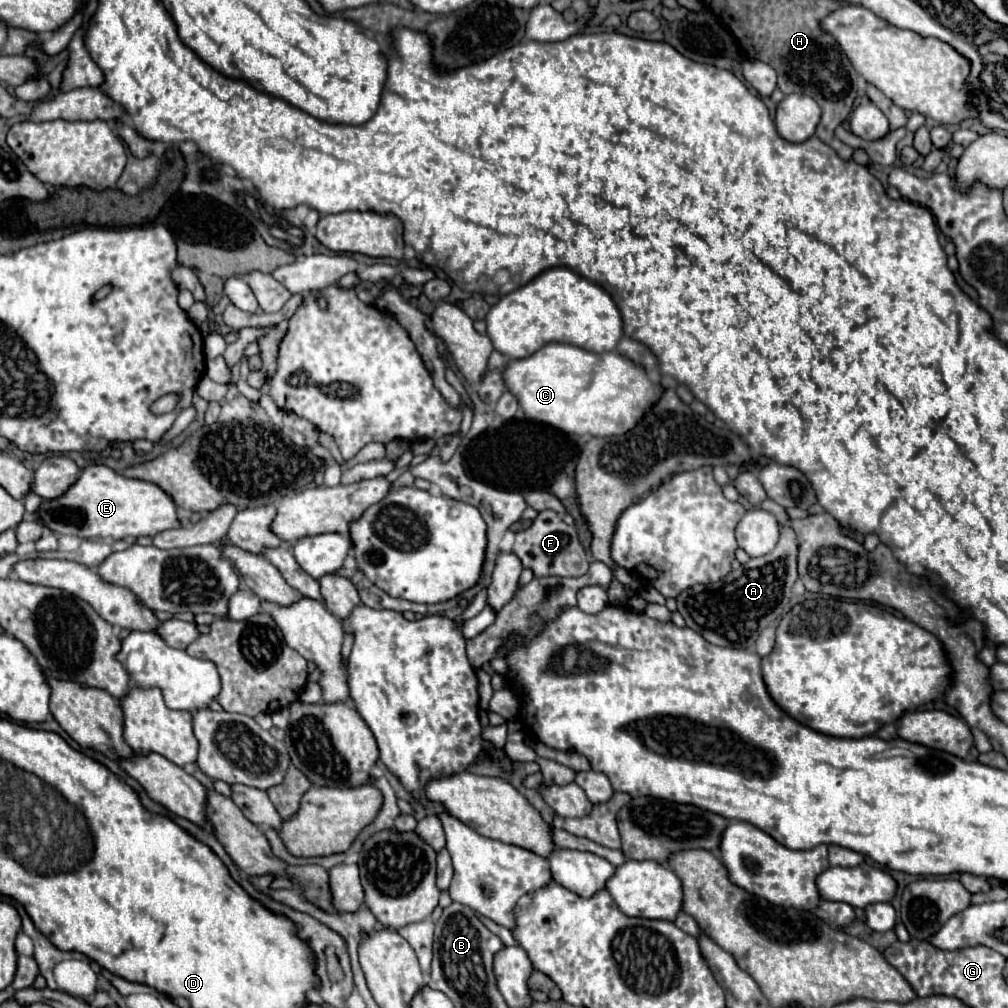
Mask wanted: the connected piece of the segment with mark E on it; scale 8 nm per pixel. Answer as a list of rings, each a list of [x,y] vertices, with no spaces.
[[[105,464],[85,466],[65,494],[53,500],[43,500],[37,516],[53,534],[73,534],[79,538],[99,536],[121,540],[125,536],[157,536],[163,530],[179,526],[175,504],[159,486],[145,480],[125,478]]]

